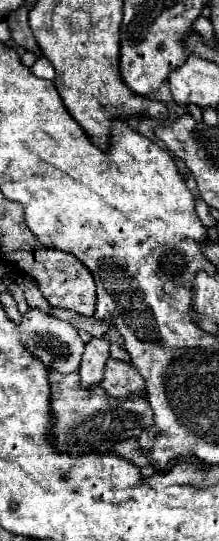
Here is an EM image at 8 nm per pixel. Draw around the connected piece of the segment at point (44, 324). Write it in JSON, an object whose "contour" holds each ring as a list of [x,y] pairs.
{"contour":[[[30,307],[22,315],[22,321],[20,321],[20,339],[28,345],[28,349],[32,349],[32,353],[38,359],[42,359],[46,365],[50,365],[50,369],[56,369],[60,373],[78,371],[82,353],[84,353],[84,341],[78,337],[78,331],[70,323],[66,323],[54,315],[48,315],[48,313],[40,311],[38,307]]]}

